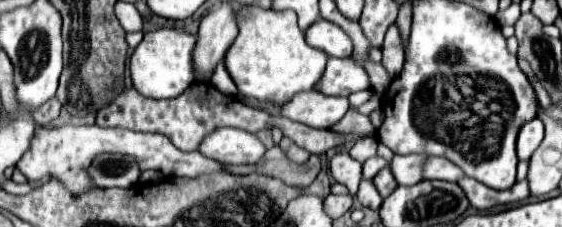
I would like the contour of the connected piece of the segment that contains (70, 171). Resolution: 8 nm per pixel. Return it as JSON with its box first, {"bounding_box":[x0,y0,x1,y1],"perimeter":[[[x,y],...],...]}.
{"bounding_box":[17,125,221,195],"perimeter":[[[37,125],[37,131],[33,133],[33,143],[29,145],[29,151],[17,161],[17,169],[33,183],[45,181],[45,179],[57,179],[63,183],[65,189],[69,189],[71,195],[81,195],[85,191],[93,191],[95,183],[89,179],[89,163],[101,153],[129,153],[139,159],[143,169],[157,169],[165,175],[173,177],[197,177],[203,173],[221,171],[221,165],[213,159],[203,157],[199,151],[185,153],[173,147],[173,143],[159,133],[137,133],[129,129],[109,129],[109,127],[97,127],[97,125],[85,125],[85,127],[73,127],[73,125],[61,125],[61,127],[41,127]]]}

